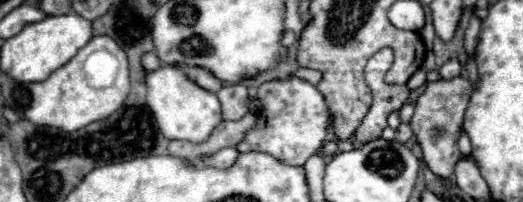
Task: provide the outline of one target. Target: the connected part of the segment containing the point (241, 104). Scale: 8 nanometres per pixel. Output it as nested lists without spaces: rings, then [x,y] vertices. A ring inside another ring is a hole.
[[[226,84],[218,90],[224,120],[240,120],[250,112],[250,98],[244,84]]]

